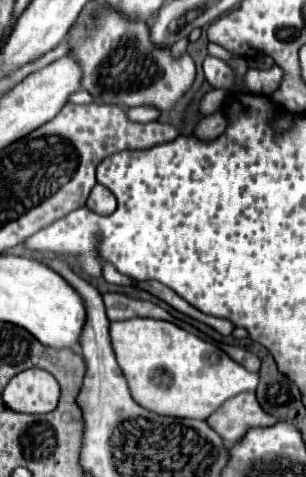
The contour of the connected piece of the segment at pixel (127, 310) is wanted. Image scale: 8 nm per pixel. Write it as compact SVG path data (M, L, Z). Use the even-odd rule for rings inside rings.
M116 292L104 294L104 306L106 306L108 320L130 320L130 318L136 318L136 316L170 320L170 314L164 308L160 308L152 302L136 300L136 298L124 296L124 294L116 294Z

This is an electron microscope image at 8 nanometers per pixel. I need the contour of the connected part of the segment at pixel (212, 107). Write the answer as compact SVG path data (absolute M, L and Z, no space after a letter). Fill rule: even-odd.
M210 90L210 92L202 98L202 102L200 102L200 114L202 114L202 116L214 114L214 112L220 108L222 100L224 100L224 90Z

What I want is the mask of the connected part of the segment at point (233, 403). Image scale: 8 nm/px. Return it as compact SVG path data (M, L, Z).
M244 392L226 400L206 422L228 446L232 446L240 442L246 430L256 426L272 426L276 424L276 418L260 408L254 392Z

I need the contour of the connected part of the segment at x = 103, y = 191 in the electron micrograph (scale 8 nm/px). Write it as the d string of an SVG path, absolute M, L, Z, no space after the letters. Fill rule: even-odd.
M96 184L92 188L92 192L90 192L90 196L88 196L86 206L90 210L94 210L96 214L100 214L100 216L108 216L108 214L112 214L116 210L116 198L108 188Z

